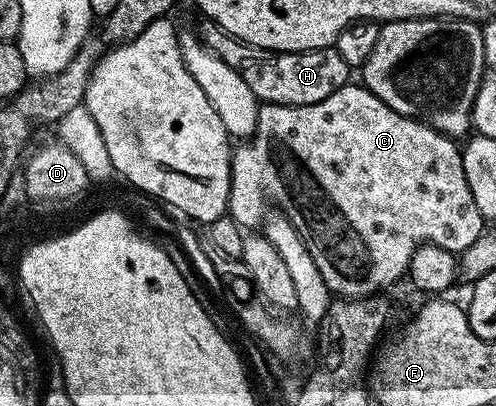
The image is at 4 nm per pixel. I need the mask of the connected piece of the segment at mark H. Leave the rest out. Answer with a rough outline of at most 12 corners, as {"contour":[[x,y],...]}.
{"contour":[[212,20],[196,35],[262,104],[312,106],[351,83],[337,47],[270,52]]}

